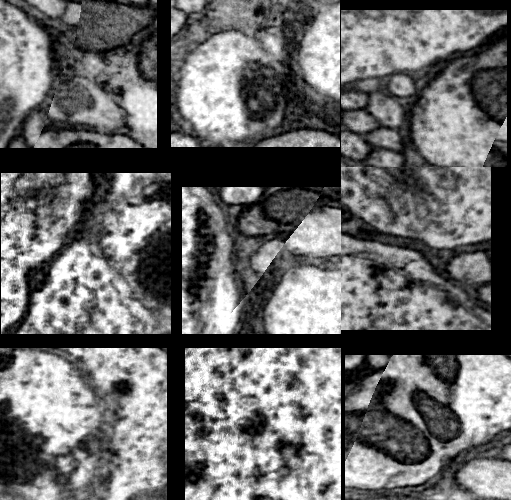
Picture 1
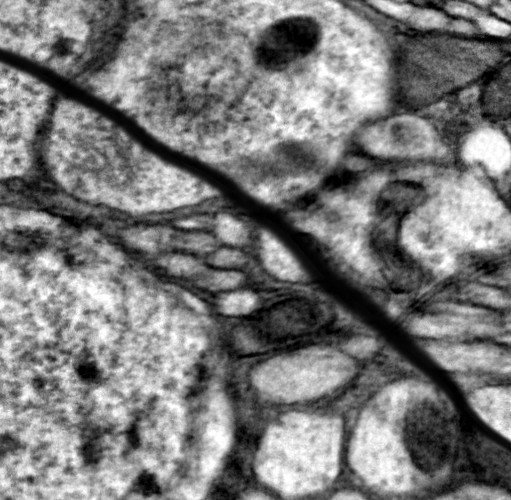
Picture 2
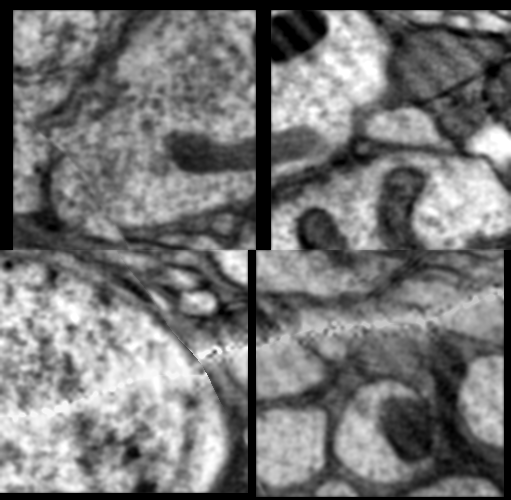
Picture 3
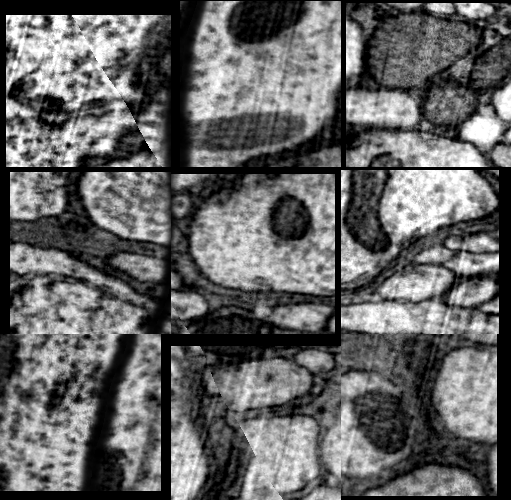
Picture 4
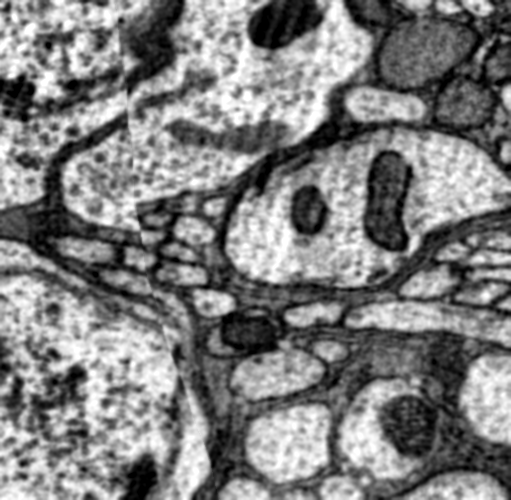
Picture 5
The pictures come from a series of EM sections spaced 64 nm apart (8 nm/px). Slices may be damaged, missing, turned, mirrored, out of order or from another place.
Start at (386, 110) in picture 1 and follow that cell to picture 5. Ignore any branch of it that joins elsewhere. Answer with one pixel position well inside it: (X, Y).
(194, 232)

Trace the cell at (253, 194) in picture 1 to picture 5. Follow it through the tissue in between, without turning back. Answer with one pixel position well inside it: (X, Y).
(208, 303)

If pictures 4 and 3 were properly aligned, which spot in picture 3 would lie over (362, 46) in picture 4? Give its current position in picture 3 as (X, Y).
(381, 62)

